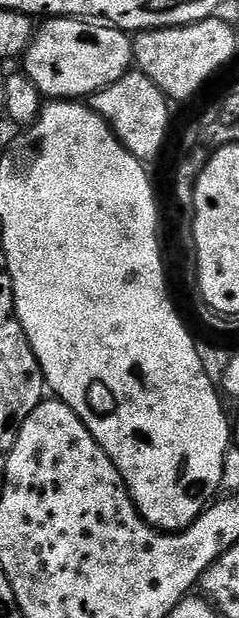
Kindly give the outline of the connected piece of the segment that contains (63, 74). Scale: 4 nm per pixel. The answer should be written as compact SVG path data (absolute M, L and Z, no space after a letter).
M54 16L37 27L34 41L26 49L24 55L24 73L30 77L32 84L46 100L86 100L97 90L119 82L124 75L130 73L134 62L134 48L129 33L117 30L112 25L103 24L98 20L84 18L67 18Z

